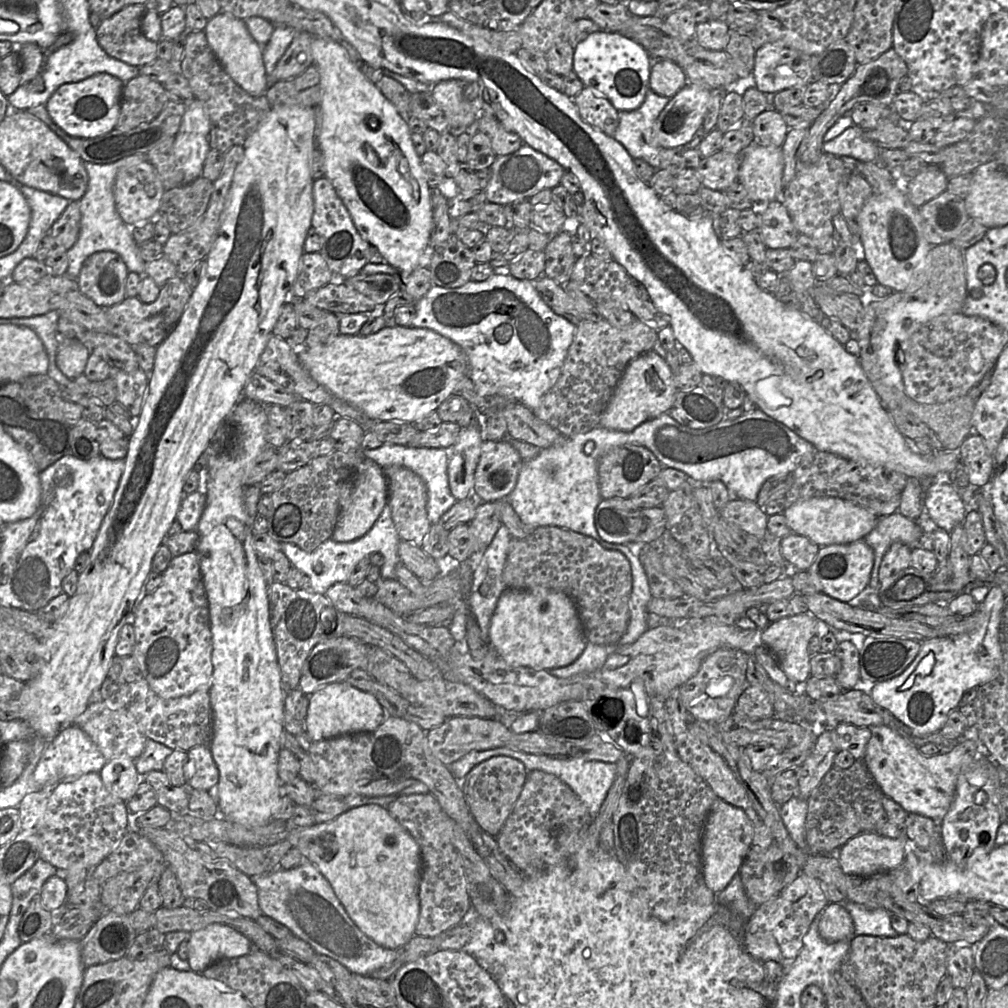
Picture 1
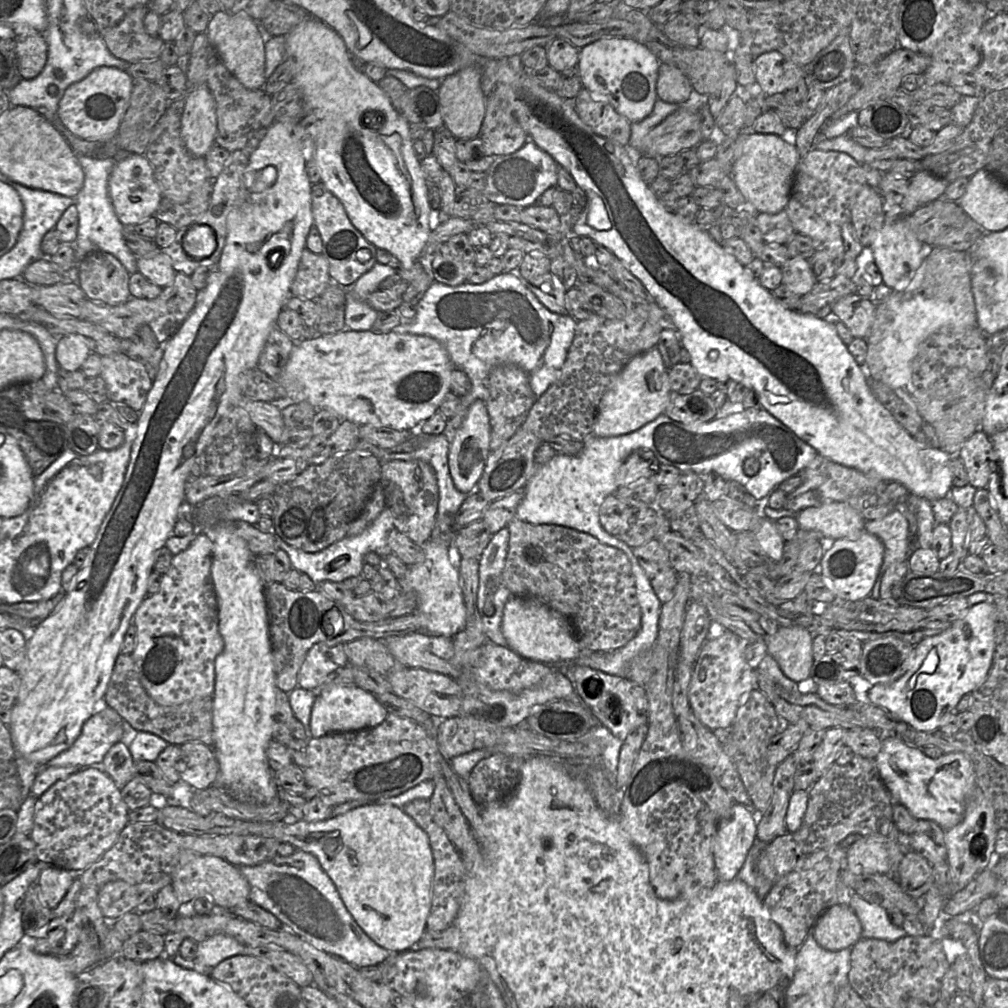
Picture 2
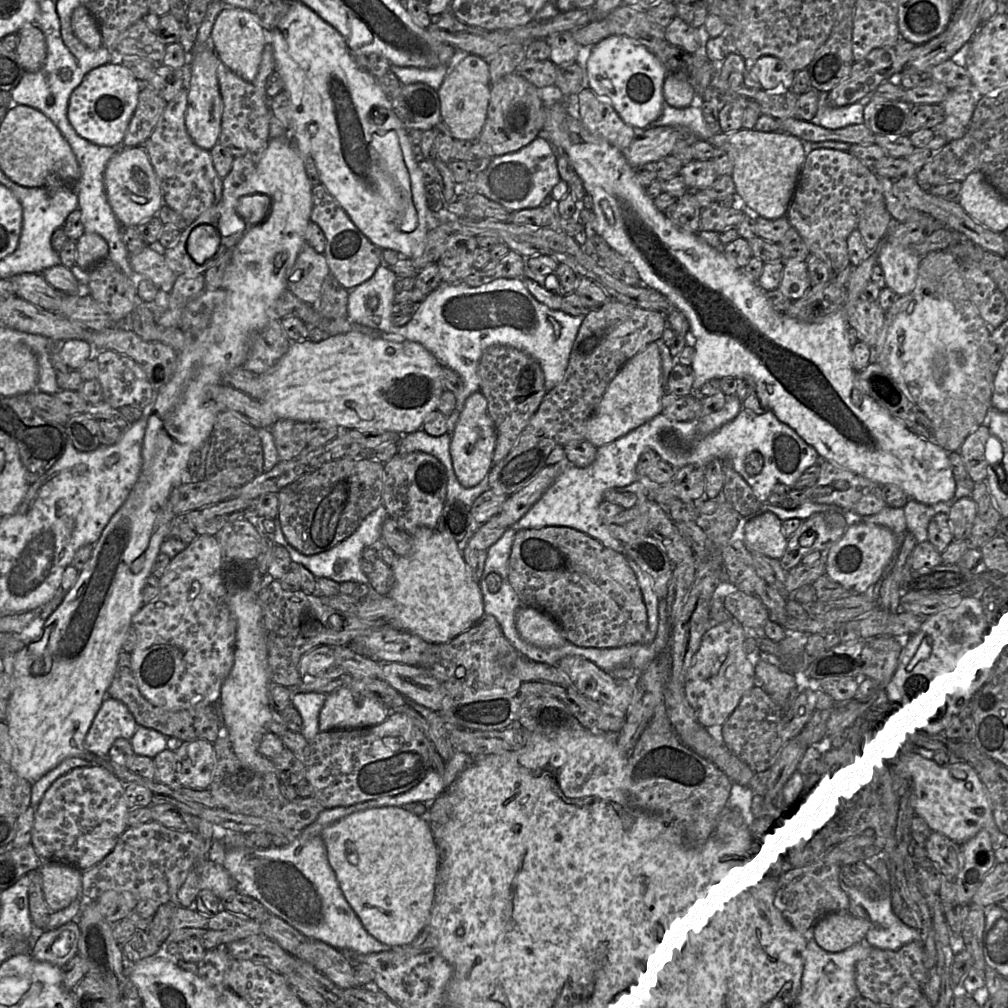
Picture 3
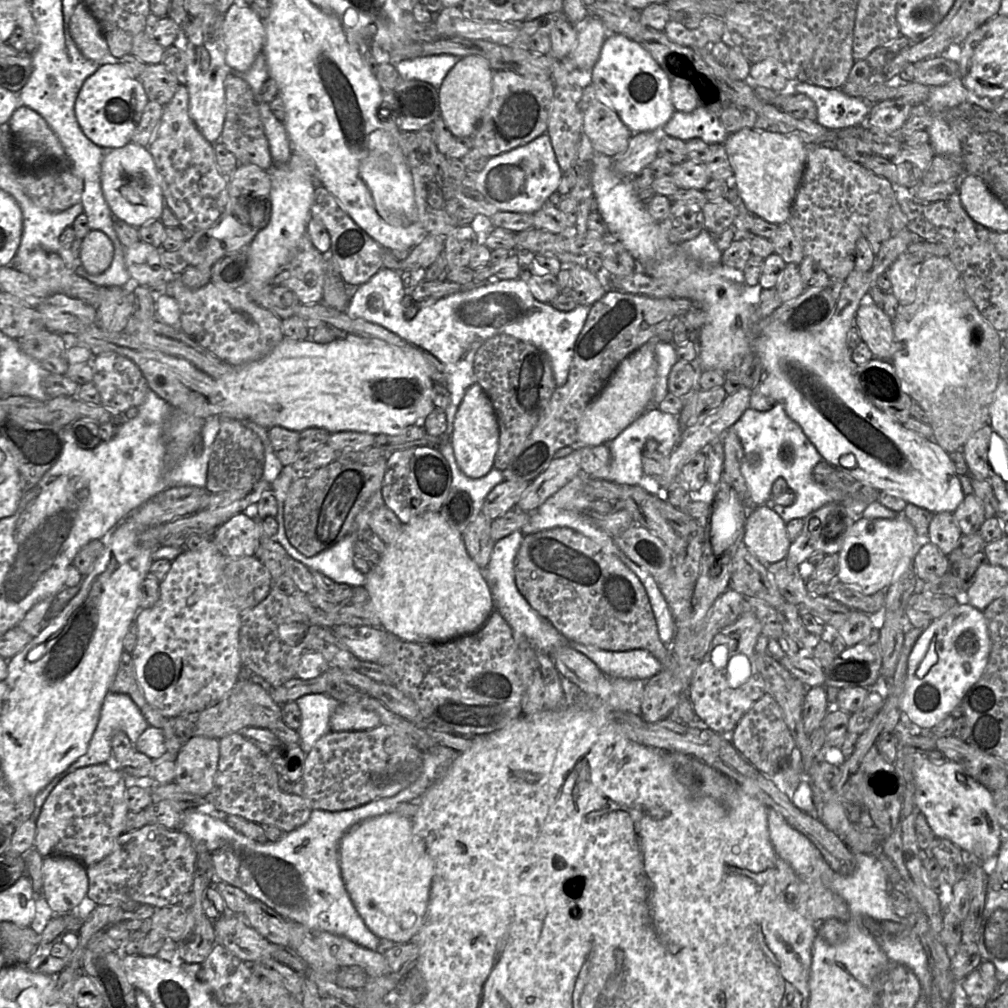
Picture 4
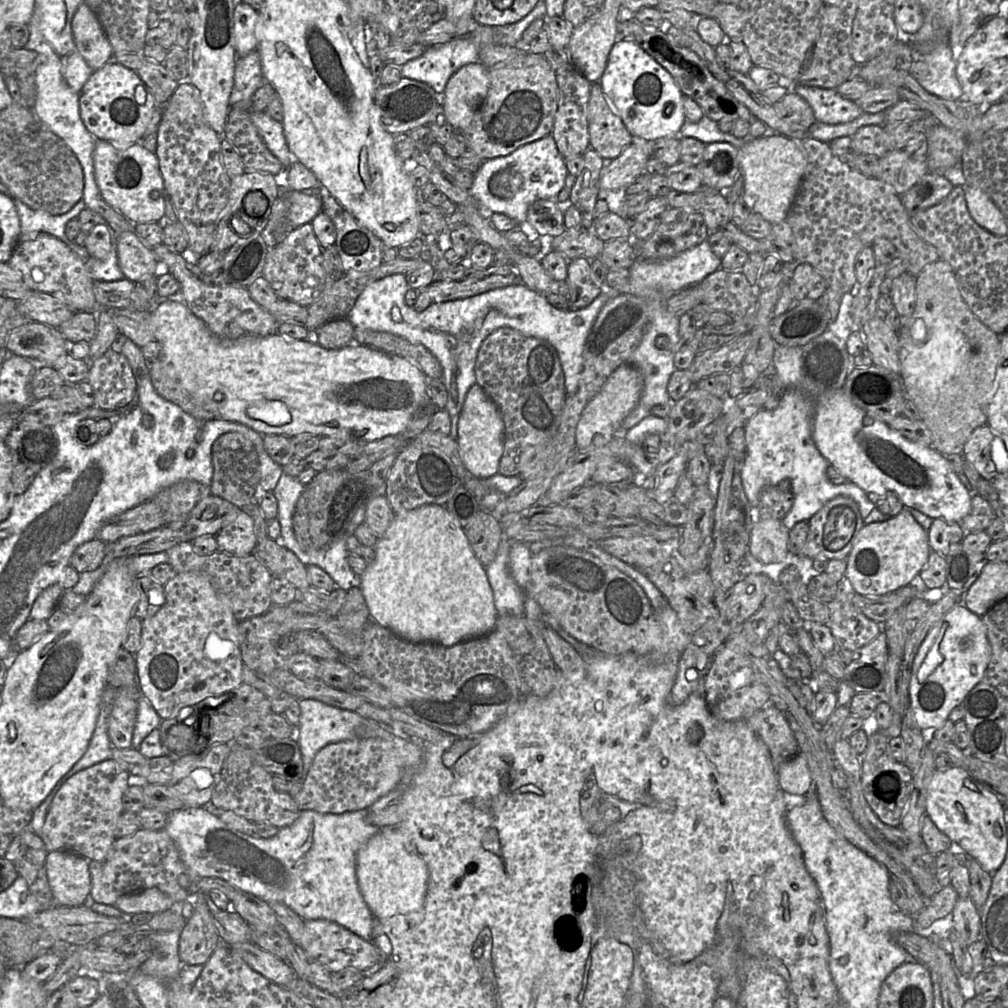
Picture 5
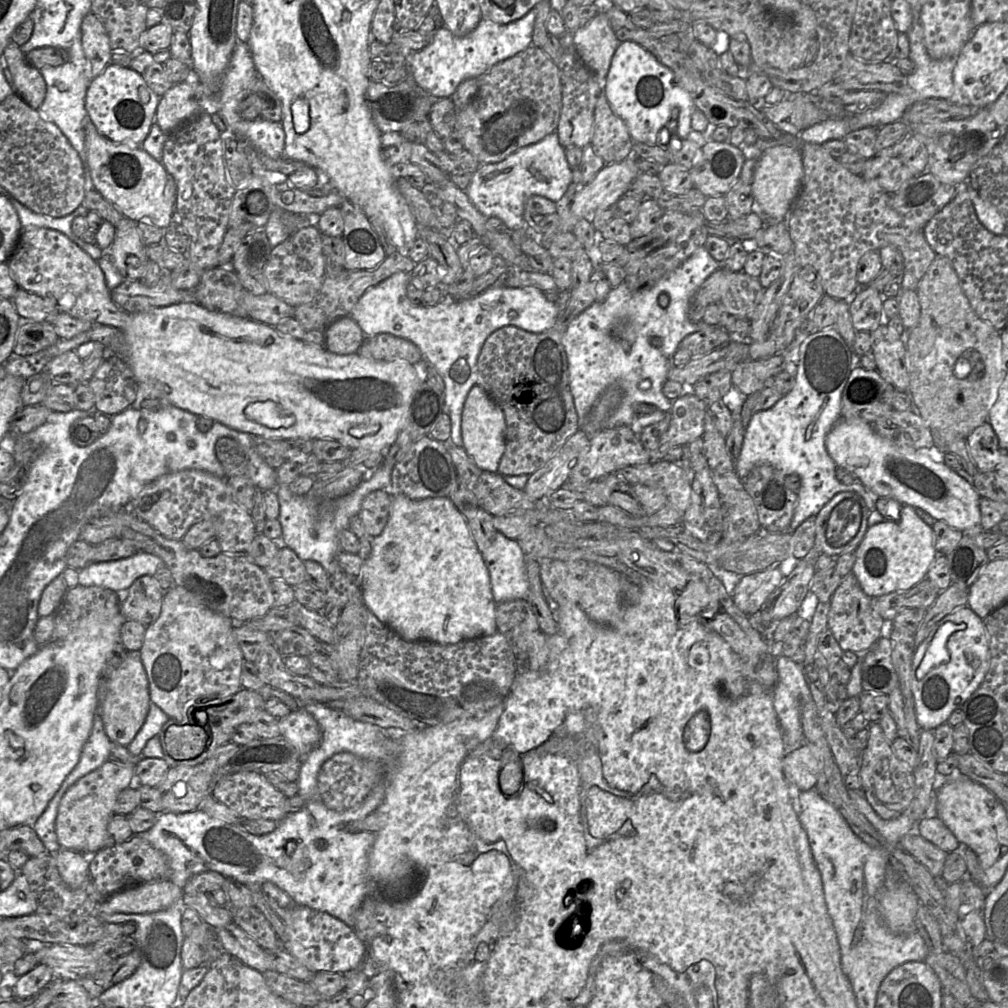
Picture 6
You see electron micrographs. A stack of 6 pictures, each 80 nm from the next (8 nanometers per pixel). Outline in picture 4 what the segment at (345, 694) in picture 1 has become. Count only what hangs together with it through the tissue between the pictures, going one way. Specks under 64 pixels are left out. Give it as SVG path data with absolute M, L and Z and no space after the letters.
M340 703L330 717L330 729L339 731L365 731L381 725L379 716L361 707Z

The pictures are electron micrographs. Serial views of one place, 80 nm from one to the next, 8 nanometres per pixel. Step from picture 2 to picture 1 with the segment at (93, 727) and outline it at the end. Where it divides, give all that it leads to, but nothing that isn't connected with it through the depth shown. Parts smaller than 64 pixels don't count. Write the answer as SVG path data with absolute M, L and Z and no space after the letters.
M71 725L49 741L33 774L33 781L38 791L52 789L60 782L70 782L90 772L99 773L106 759L89 736L80 728Z

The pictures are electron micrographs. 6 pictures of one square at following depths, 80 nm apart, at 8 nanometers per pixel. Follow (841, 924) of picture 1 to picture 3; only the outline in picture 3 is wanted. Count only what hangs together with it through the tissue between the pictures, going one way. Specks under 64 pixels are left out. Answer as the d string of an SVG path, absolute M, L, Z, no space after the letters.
M849 911L826 914L814 924L810 935L828 952L841 952L865 940L871 927L869 920L856 917Z

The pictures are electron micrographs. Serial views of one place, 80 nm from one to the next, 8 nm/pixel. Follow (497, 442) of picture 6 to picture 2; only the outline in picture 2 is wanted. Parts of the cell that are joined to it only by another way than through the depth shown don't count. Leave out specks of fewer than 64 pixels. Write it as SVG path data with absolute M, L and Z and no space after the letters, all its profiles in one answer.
M475 400L468 408L467 415L457 429L453 441L449 445L448 464L453 483L457 490L470 494L477 492L476 485L483 473L490 454L491 427L486 403Z

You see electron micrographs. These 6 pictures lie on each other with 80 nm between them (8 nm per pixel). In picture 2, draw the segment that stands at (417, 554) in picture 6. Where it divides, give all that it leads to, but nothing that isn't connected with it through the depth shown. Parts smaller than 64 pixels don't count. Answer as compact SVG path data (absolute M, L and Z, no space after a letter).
M428 540L424 545L424 561L407 567L402 579L398 579L403 591L413 591L418 596L417 612L421 616L422 631L431 635L440 635L453 638L464 629L467 620L467 611L464 604L463 593L459 582L457 558L453 548Z

